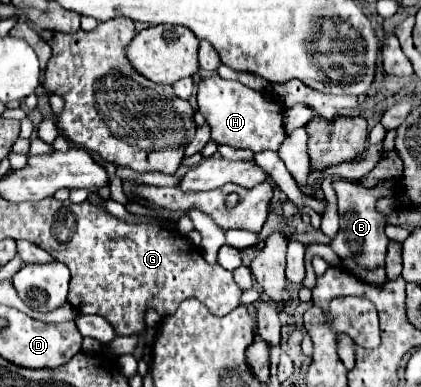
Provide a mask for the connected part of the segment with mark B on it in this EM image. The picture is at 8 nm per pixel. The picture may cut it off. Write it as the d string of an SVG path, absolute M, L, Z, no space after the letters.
M333 181L333 189L337 193L339 199L339 217L341 217L341 229L337 233L337 237L329 243L329 247L341 257L341 253L353 253L353 259L367 269L373 269L381 263L385 263L385 253L387 253L387 235L385 235L385 225L387 225L387 217L383 213L379 213L375 209L377 201L381 197L389 197L393 195L393 183L387 181L383 185L377 185L373 189L365 189L359 183L353 181Z

